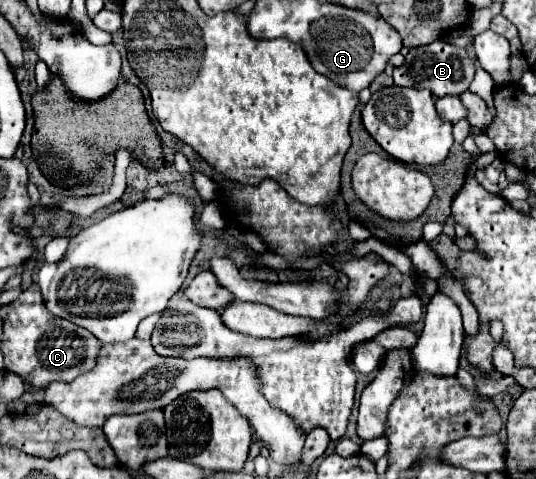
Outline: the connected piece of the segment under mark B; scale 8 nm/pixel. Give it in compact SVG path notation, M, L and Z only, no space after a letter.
M436 40L432 44L412 48L406 54L404 64L394 70L392 78L394 78L394 86L400 86L400 88L428 88L436 98L458 96L470 86L470 82L474 78L474 64L466 56L464 48L456 48L456 46L446 44L444 40Z

